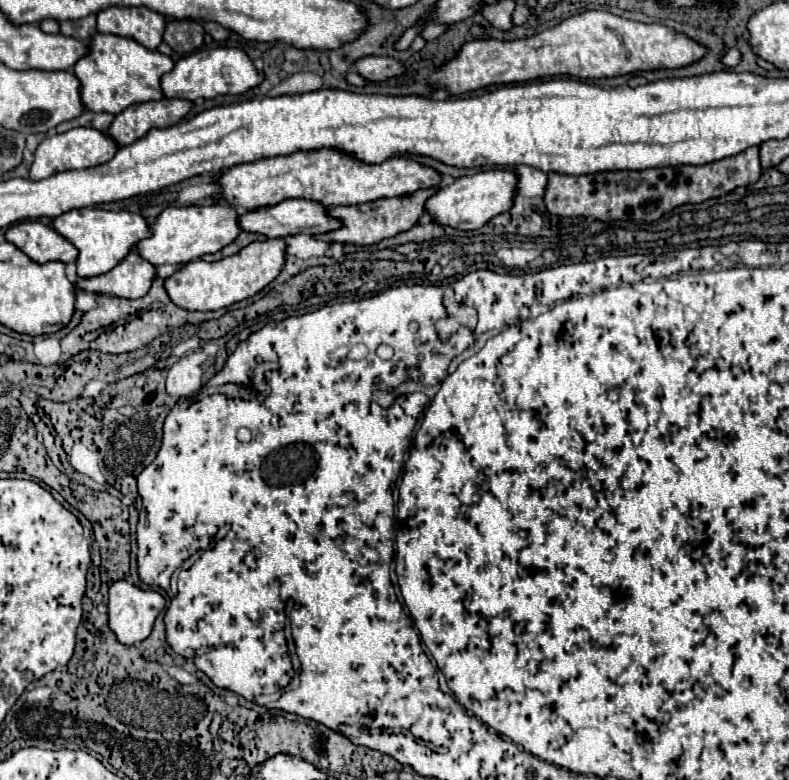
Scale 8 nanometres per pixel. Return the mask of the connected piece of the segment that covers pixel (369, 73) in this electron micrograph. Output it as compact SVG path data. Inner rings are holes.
M390 56L382 58L360 58L354 62L358 74L366 80L388 80L392 76L398 76L404 72L402 64Z

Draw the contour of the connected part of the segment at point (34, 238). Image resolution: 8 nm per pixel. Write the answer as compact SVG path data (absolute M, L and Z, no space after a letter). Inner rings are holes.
M38 220L12 224L6 230L6 240L38 264L46 264L50 260L66 264L76 262L78 258L78 250L66 238L62 238L58 232L54 232L50 226L44 226Z

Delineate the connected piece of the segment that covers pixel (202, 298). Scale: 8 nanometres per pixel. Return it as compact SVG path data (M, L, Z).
M272 238L264 242L252 242L238 254L222 258L218 262L194 260L184 264L178 272L166 278L164 288L170 300L184 310L220 310L246 300L268 286L284 266L284 240Z

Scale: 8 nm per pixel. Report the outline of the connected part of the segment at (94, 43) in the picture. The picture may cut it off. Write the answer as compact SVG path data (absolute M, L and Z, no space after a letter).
M94 34L88 40L88 52L74 64L74 74L80 80L80 100L86 110L120 114L132 104L160 100L160 76L170 72L174 62L158 50L146 50L132 38Z

